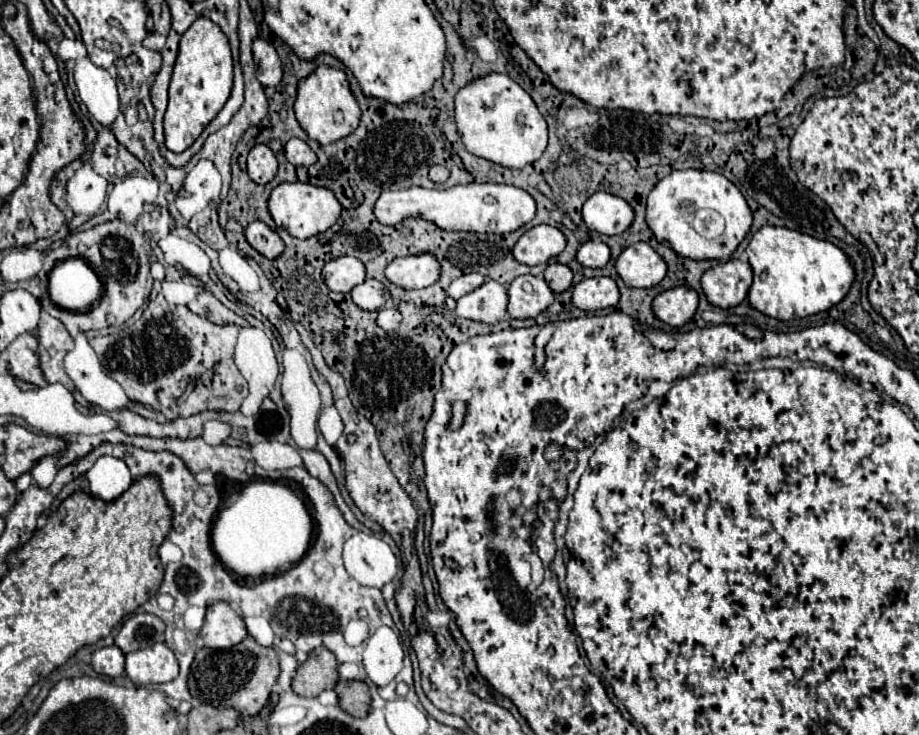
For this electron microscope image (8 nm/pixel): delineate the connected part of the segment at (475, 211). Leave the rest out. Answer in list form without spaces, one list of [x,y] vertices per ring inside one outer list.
[[[469,183],[449,189],[409,187],[401,191],[383,191],[375,201],[373,215],[383,225],[397,225],[407,217],[421,217],[435,223],[443,231],[473,231],[473,233],[511,233],[535,217],[535,199],[513,185]]]

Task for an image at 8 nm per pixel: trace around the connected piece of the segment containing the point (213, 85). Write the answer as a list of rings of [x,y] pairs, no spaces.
[[[199,17],[183,33],[179,55],[169,83],[169,105],[165,113],[165,145],[173,153],[183,153],[201,135],[205,125],[223,109],[233,85],[233,61],[227,37],[207,17]]]

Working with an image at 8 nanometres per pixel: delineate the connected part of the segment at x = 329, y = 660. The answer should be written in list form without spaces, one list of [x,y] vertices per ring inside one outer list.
[[[317,647],[309,653],[307,661],[297,669],[291,687],[301,697],[317,697],[321,691],[333,689],[337,681],[339,675],[335,655],[325,647]]]

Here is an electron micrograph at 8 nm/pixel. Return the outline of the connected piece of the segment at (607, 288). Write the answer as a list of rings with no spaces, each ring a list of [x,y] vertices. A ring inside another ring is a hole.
[[[611,277],[583,279],[573,287],[573,305],[583,311],[613,307],[619,301],[619,289]]]

